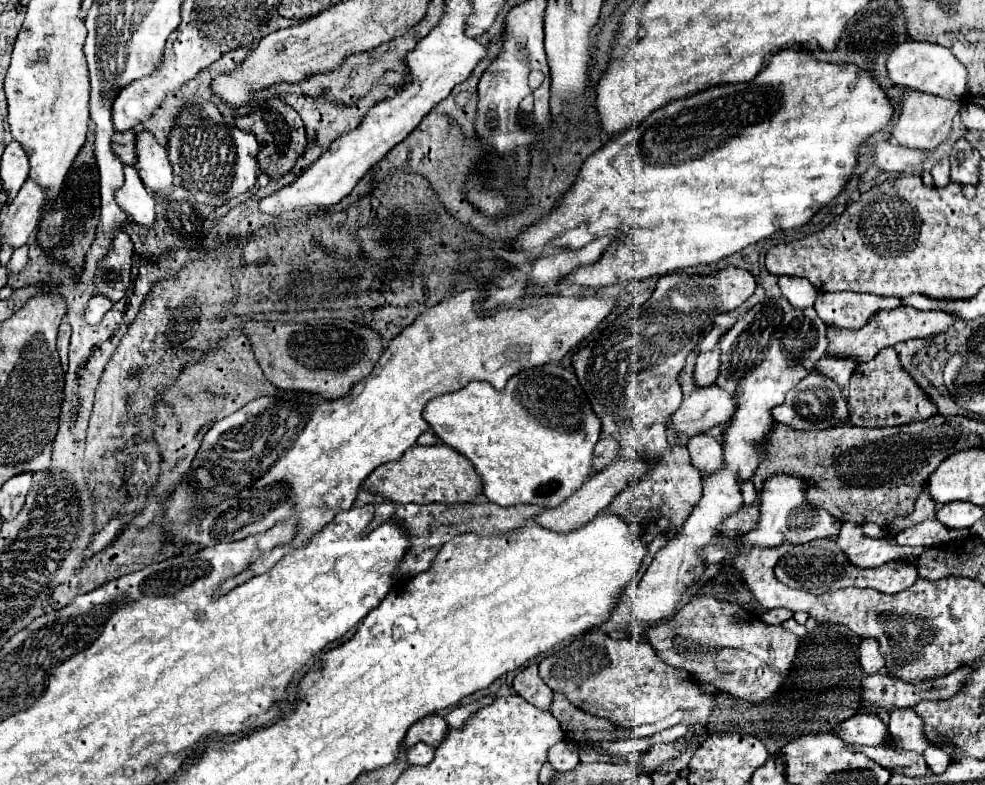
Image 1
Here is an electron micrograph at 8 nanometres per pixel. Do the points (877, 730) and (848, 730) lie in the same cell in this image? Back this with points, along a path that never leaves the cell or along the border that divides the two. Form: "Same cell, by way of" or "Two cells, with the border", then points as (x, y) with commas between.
Same cell, by way of (856, 719)

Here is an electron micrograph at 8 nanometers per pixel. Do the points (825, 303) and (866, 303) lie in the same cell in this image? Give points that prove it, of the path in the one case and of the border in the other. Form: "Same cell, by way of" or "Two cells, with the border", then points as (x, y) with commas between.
Same cell, by way of (828, 299), (856, 301)

